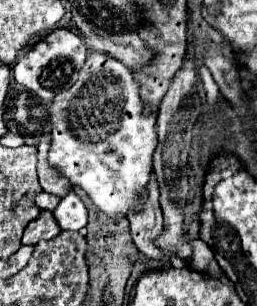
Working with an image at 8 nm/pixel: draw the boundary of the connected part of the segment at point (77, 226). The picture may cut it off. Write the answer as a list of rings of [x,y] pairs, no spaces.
[[[73,190],[61,198],[59,206],[53,210],[53,216],[59,222],[61,230],[81,230],[87,224],[87,208]]]

